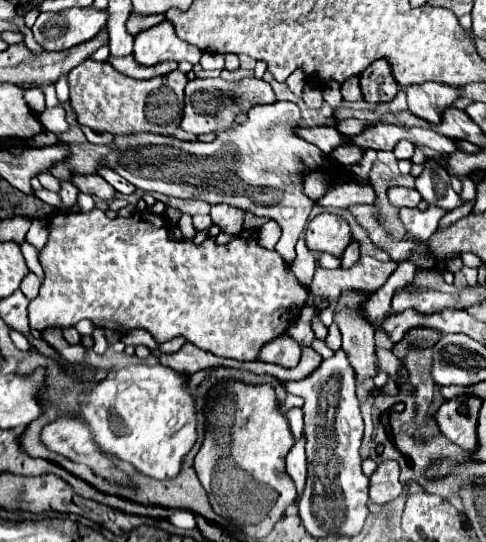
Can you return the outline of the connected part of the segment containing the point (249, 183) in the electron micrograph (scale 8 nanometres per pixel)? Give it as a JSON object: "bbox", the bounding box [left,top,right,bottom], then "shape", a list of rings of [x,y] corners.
{"bbox":[47,103,325,261],"shape":[[[273,103],[271,107],[267,105],[257,105],[251,109],[251,115],[249,119],[243,123],[243,125],[235,125],[233,129],[227,129],[225,133],[219,133],[217,139],[213,143],[201,143],[201,141],[181,141],[177,137],[165,137],[165,135],[153,135],[153,133],[133,133],[133,135],[123,135],[123,137],[115,137],[115,141],[111,145],[93,145],[93,143],[69,143],[69,157],[63,159],[61,163],[53,163],[47,173],[51,173],[53,177],[57,177],[59,181],[71,181],[73,175],[97,175],[97,167],[109,167],[113,169],[115,173],[119,173],[123,179],[127,179],[131,185],[135,185],[137,189],[143,189],[143,191],[157,191],[157,193],[163,193],[163,195],[171,195],[171,197],[189,197],[189,199],[201,199],[201,201],[207,201],[211,205],[217,205],[217,203],[227,203],[227,205],[233,205],[233,207],[241,207],[241,211],[245,213],[251,213],[251,215],[259,215],[259,217],[269,217],[273,221],[279,223],[279,227],[283,229],[283,235],[281,235],[281,243],[277,243],[277,251],[279,255],[285,259],[285,261],[293,261],[295,259],[295,243],[299,241],[299,237],[303,235],[305,231],[305,225],[307,225],[307,219],[309,219],[309,213],[311,213],[311,207],[313,207],[313,201],[309,197],[303,195],[303,175],[297,175],[297,171],[305,165],[309,169],[317,169],[323,165],[325,161],[325,155],[319,151],[319,147],[295,137],[291,133],[293,127],[297,127],[297,119],[299,119],[299,107],[295,107],[293,103],[285,103],[287,107],[283,107],[283,103]]]}

